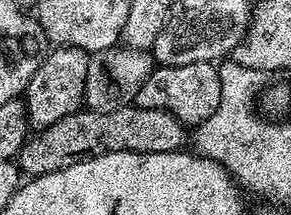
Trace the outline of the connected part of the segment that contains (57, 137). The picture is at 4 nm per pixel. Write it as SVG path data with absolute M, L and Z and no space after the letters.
M123 106L111 112L79 110L52 122L52 126L37 129L22 144L16 163L23 177L33 178L64 170L81 160L96 158L113 152L139 152L140 154L164 154L177 152L188 140L187 125L172 114L155 108Z

